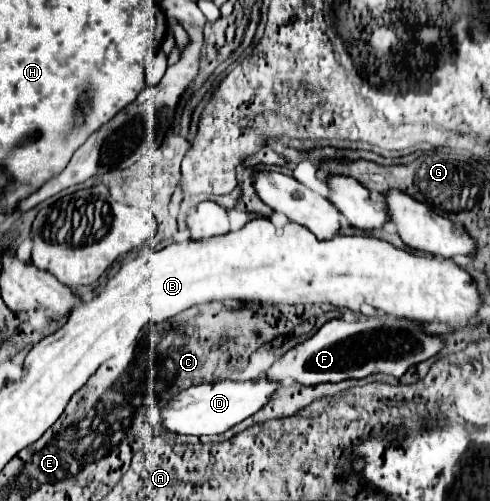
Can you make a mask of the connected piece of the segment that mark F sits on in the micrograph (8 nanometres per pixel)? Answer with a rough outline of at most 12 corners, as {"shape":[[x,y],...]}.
{"shape":[[332,319],[264,377],[302,385],[388,373],[434,357],[408,319]]}

